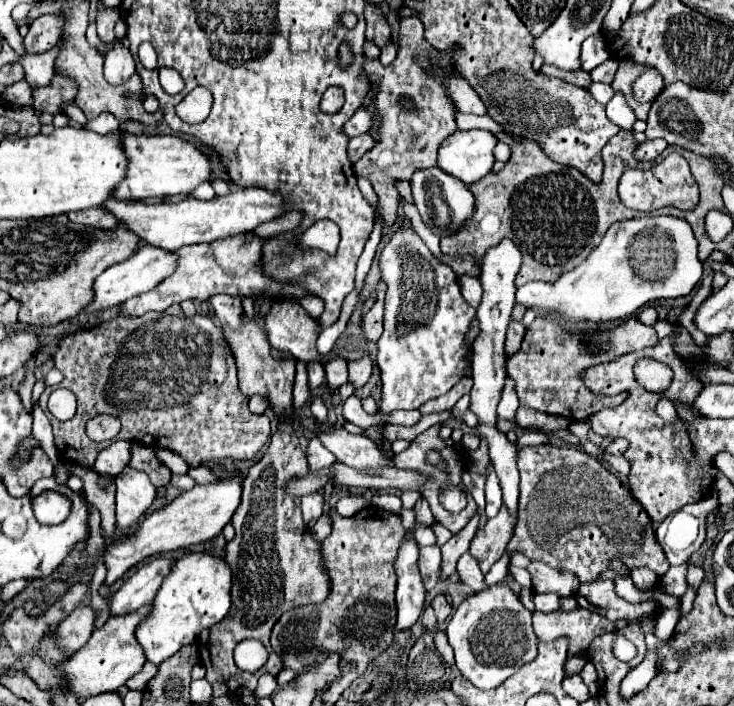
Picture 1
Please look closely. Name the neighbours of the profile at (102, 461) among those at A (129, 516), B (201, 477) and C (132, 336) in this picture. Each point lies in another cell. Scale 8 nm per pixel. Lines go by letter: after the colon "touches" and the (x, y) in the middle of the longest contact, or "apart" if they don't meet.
A: touches (121, 471)
B: apart
C: touches (107, 447)

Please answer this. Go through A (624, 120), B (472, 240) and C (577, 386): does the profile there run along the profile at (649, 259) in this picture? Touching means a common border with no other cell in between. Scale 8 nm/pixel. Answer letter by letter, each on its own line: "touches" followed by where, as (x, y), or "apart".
A: apart
B: touches (584, 258)
C: touches (551, 318)

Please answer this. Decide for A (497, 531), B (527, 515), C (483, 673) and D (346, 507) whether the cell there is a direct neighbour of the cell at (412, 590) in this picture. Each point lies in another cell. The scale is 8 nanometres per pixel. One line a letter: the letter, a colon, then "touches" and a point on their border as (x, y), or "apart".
A: apart
B: apart
C: apart
D: apart

